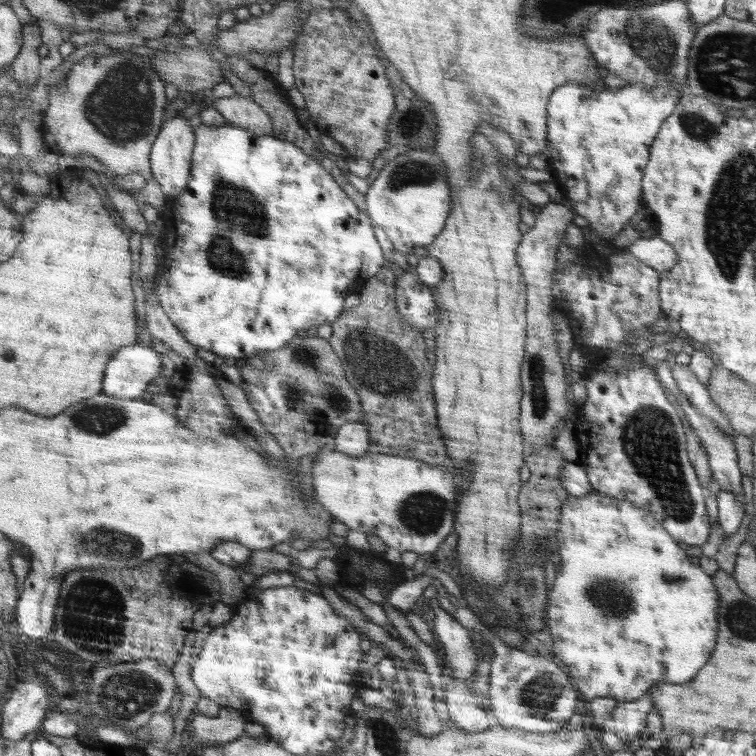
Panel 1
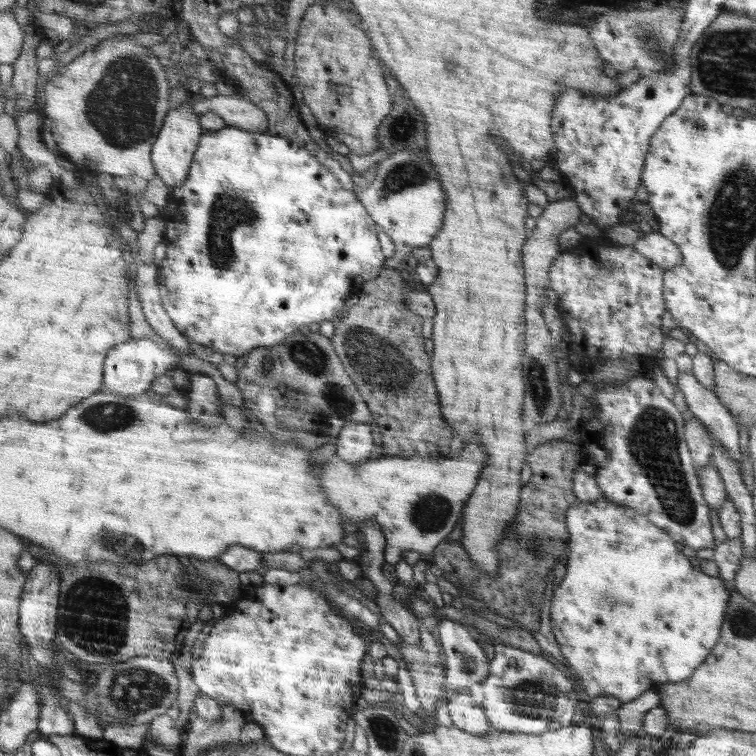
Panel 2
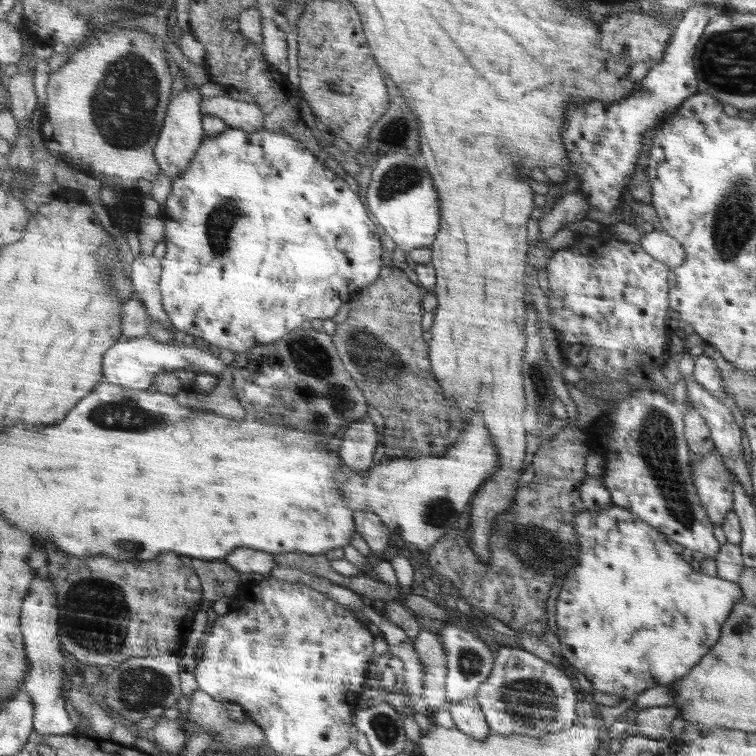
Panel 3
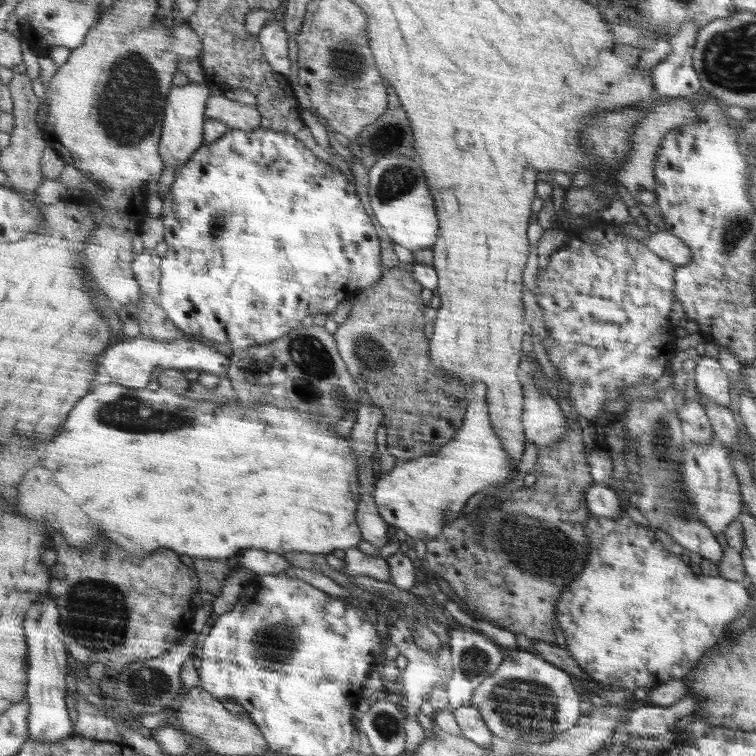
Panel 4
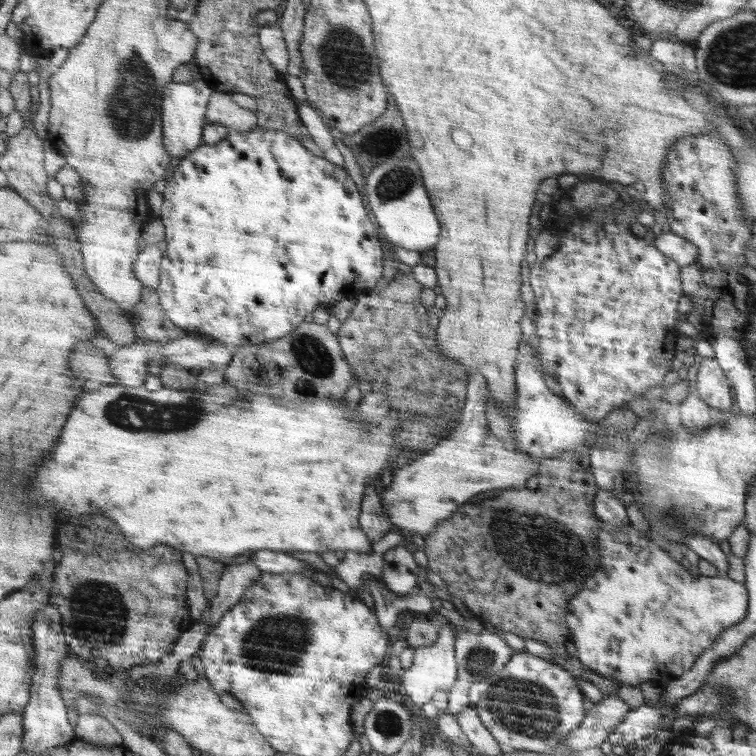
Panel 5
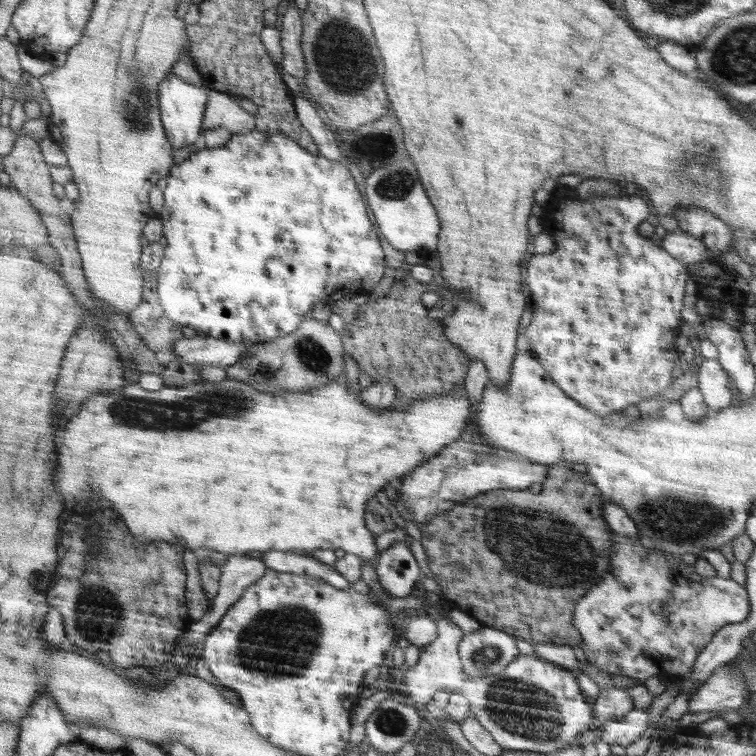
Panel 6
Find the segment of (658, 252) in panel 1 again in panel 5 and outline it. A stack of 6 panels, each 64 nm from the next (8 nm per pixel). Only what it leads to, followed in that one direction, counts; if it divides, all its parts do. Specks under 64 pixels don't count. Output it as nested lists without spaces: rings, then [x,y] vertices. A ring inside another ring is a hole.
[[[661,233],[658,236],[652,236],[652,241],[660,251],[667,255],[668,259],[675,259],[680,266],[692,265],[699,258],[699,247],[678,234]]]

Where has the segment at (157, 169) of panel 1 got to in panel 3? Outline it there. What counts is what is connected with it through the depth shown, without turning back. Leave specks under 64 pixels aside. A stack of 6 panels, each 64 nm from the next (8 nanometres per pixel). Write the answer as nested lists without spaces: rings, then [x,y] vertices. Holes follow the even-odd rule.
[[[185,88],[178,95],[172,97],[169,107],[167,122],[160,135],[159,144],[156,147],[155,155],[158,158],[163,173],[167,174],[172,183],[186,172],[191,160],[202,144],[205,130],[202,130],[202,106],[205,98],[202,98],[199,90]]]

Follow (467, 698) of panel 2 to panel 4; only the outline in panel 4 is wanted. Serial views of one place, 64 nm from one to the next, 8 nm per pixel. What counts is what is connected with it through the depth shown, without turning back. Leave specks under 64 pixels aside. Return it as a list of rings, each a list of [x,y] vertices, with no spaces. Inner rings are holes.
[[[468,702],[453,710],[452,713],[460,727],[461,734],[467,739],[471,739],[472,742],[484,748],[488,748],[492,744],[492,737],[495,734],[486,726],[478,707],[474,703]]]

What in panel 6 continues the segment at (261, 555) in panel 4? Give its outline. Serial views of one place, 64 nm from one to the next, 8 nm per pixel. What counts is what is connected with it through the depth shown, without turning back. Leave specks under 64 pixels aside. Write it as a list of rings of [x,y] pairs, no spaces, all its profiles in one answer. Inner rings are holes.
[[[268,550],[262,551],[262,561],[264,561],[266,569],[294,574],[304,573],[324,579],[324,582],[341,590],[347,590],[351,587],[350,582],[340,575],[334,565],[323,564],[308,555],[298,556],[291,551]]]

